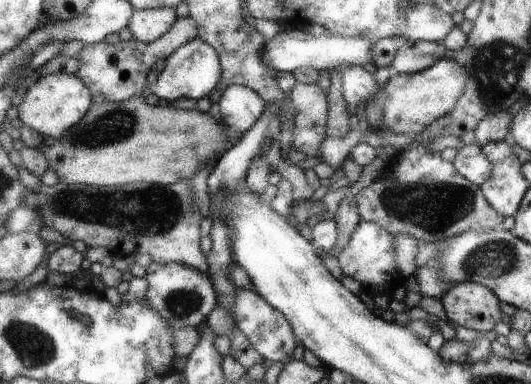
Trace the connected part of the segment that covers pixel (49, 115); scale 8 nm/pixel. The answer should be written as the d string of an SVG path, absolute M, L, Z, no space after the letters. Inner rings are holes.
M53 73L40 76L25 94L18 105L18 117L25 126L29 126L42 137L57 140L75 127L93 106L93 97L89 86L77 75Z

